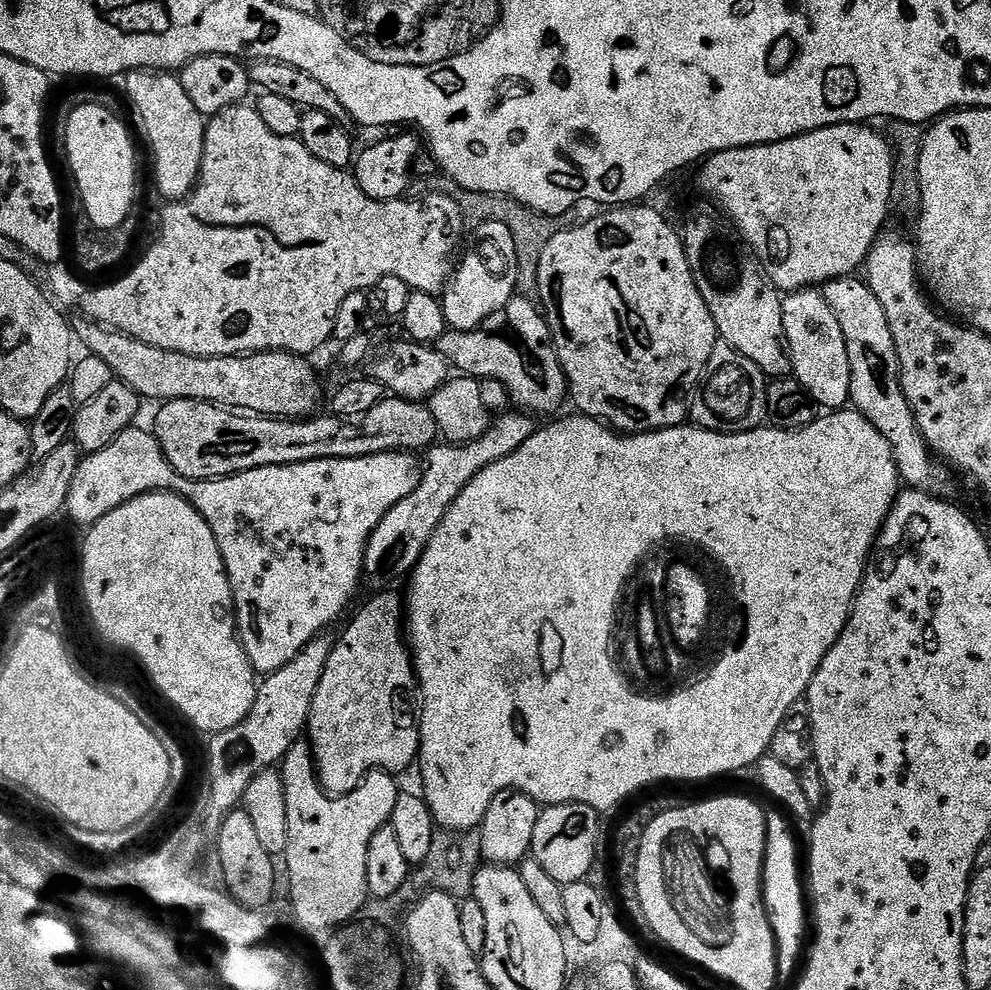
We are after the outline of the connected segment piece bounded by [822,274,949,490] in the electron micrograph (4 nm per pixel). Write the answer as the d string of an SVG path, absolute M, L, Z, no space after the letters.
M853 274L851 276L843 276L837 280L829 280L823 285L822 291L826 298L826 306L830 306L830 311L834 313L834 318L838 318L838 326L842 326L842 338L846 338L846 354L850 354L850 404L855 411L862 414L862 418L866 418L866 422L870 422L870 426L874 426L874 430L878 430L878 434L882 434L882 438L886 438L886 442L890 442L890 450L892 457L896 463L896 471L900 473L901 481L909 489L912 490L940 490L944 483L948 480L949 469L928 449L928 444L922 438L922 434L918 430L918 422L914 418L914 414L910 410L910 402L906 402L906 394L902 390L902 378L900 377L900 363L898 362L898 350L894 346L894 334L890 334L890 322L886 322L886 310L882 310L882 302L878 302L878 297L874 294L874 290L870 290L870 286L860 277Z

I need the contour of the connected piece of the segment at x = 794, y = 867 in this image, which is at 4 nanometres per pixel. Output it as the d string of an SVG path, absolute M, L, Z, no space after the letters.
M769 815L768 845L764 848L764 907L772 922L772 933L776 935L778 968L781 973L792 972L800 947L804 944L804 908L806 912L806 888L802 883L802 864L796 861L796 840L788 824L778 817Z

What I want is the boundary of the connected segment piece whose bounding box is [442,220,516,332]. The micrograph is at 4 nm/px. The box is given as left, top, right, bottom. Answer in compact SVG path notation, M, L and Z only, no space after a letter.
M483 221L479 225L480 236L484 240L489 240L494 247L500 251L500 256L504 259L504 268L508 271L508 276L499 276L478 253L472 252L464 261L455 265L454 271L442 293L442 303L446 322L453 332L469 332L475 328L481 328L494 314L498 314L510 302L516 292L516 251L514 250L514 237L510 235L510 230L502 226L502 222Z

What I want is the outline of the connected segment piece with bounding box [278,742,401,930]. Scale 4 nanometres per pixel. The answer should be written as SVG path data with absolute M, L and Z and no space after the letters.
M297 742L284 755L278 771L286 790L286 818L290 822L289 842L282 855L288 863L288 892L292 895L291 915L297 924L308 928L335 929L355 921L361 915L364 903L370 900L366 860L370 854L370 838L391 821L394 814L394 802L398 802L401 789L391 775L369 774L363 784L346 796L333 796L324 791L316 774L316 765L312 759L312 749L307 743Z

